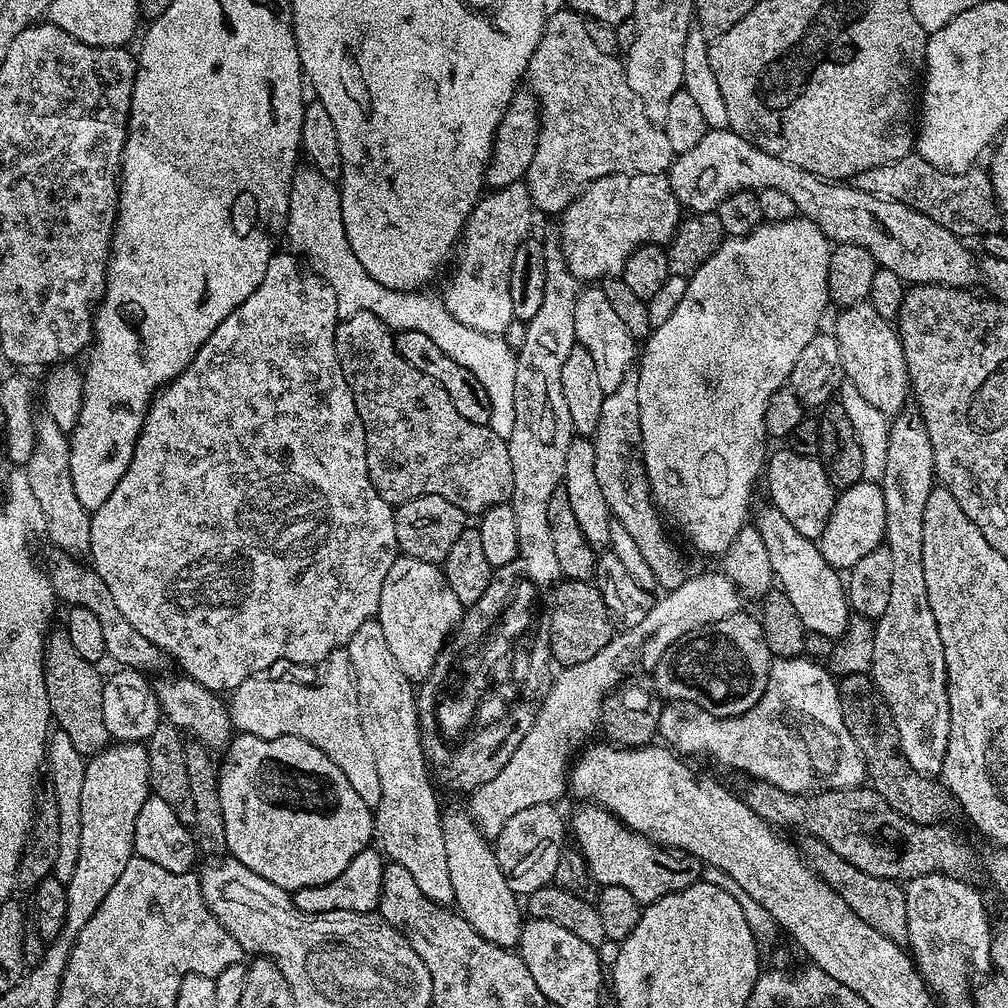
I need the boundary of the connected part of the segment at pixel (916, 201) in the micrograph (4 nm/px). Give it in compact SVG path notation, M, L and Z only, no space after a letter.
M909 154L898 158L898 162L886 162L886 166L874 166L874 170L862 170L862 174L852 177L852 187L862 190L862 194L874 194L874 198L902 202L926 218L934 218L938 226L946 226L955 236L969 238L981 234L1001 231L1002 213L1000 203L992 189L992 178L987 171L943 172L919 154Z

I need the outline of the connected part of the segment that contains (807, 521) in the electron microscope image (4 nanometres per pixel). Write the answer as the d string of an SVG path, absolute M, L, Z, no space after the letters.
M786 446L781 452L767 457L766 476L768 472L768 496L771 507L781 512L783 518L802 534L803 538L819 541L822 530L836 505L837 489L833 488L826 470L815 456L802 456L791 452Z

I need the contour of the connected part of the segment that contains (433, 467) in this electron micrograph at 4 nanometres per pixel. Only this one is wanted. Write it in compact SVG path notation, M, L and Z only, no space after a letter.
M369 312L345 316L336 325L336 353L364 427L370 482L386 503L395 506L414 498L438 494L438 498L454 502L454 506L466 514L483 514L487 508L511 501L514 474L507 439L494 434L487 424L466 422L466 418L454 410L450 394L446 394L438 382L426 378L422 370L414 370L414 366L410 366L410 362L398 354L392 329Z

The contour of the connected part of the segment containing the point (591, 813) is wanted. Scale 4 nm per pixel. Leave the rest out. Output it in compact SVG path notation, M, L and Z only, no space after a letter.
M588 802L585 805L570 820L570 836L586 858L586 866L597 885L622 886L630 890L630 894L634 894L634 898L643 906L701 879L702 865L693 856L677 854L653 844L598 804Z

